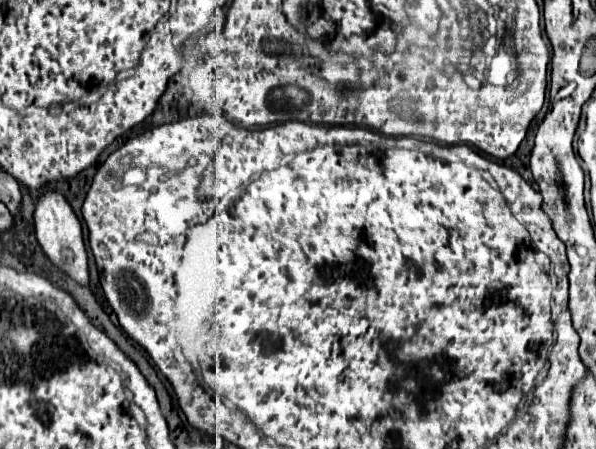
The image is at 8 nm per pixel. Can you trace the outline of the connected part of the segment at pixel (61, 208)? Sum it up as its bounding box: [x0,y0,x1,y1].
[35,190,89,286]

